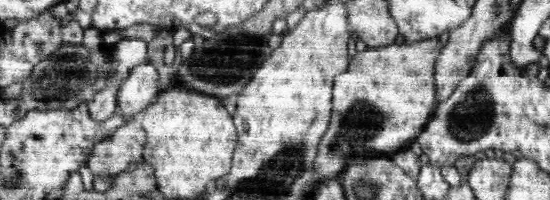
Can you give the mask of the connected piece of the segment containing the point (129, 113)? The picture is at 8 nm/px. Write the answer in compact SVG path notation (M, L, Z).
M145 62L133 67L119 90L118 112L126 121L137 119L138 113L154 102L160 93L158 70L154 66Z

